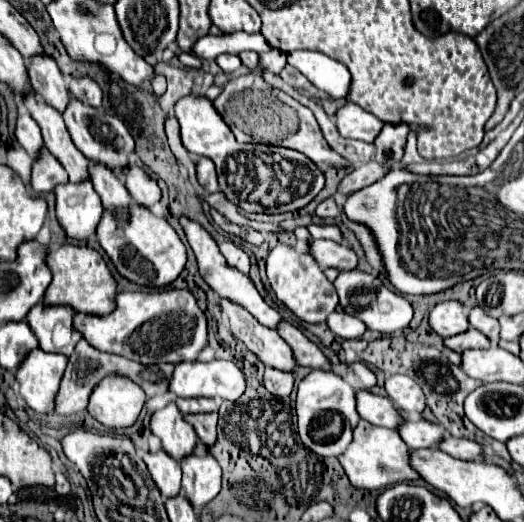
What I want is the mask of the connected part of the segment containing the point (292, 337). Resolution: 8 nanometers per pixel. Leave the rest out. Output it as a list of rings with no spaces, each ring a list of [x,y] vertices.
[[[282,322],[280,326],[280,336],[288,342],[288,346],[292,348],[292,352],[294,352],[294,356],[296,356],[296,362],[300,364],[300,366],[308,366],[308,368],[312,368],[312,370],[316,370],[316,368],[320,368],[320,370],[330,370],[330,360],[322,354],[322,350],[314,344],[314,342],[310,342],[304,334],[302,334],[302,330],[298,330],[296,326],[292,326],[292,324],[288,324],[288,322]]]

